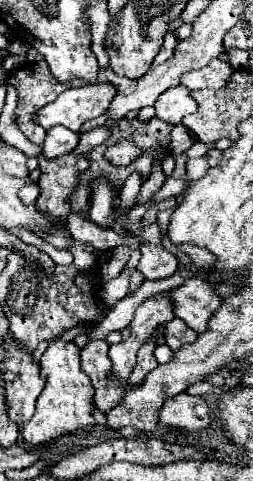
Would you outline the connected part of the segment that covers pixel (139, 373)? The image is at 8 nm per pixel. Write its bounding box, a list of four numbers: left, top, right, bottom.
[127,340,159,388]

